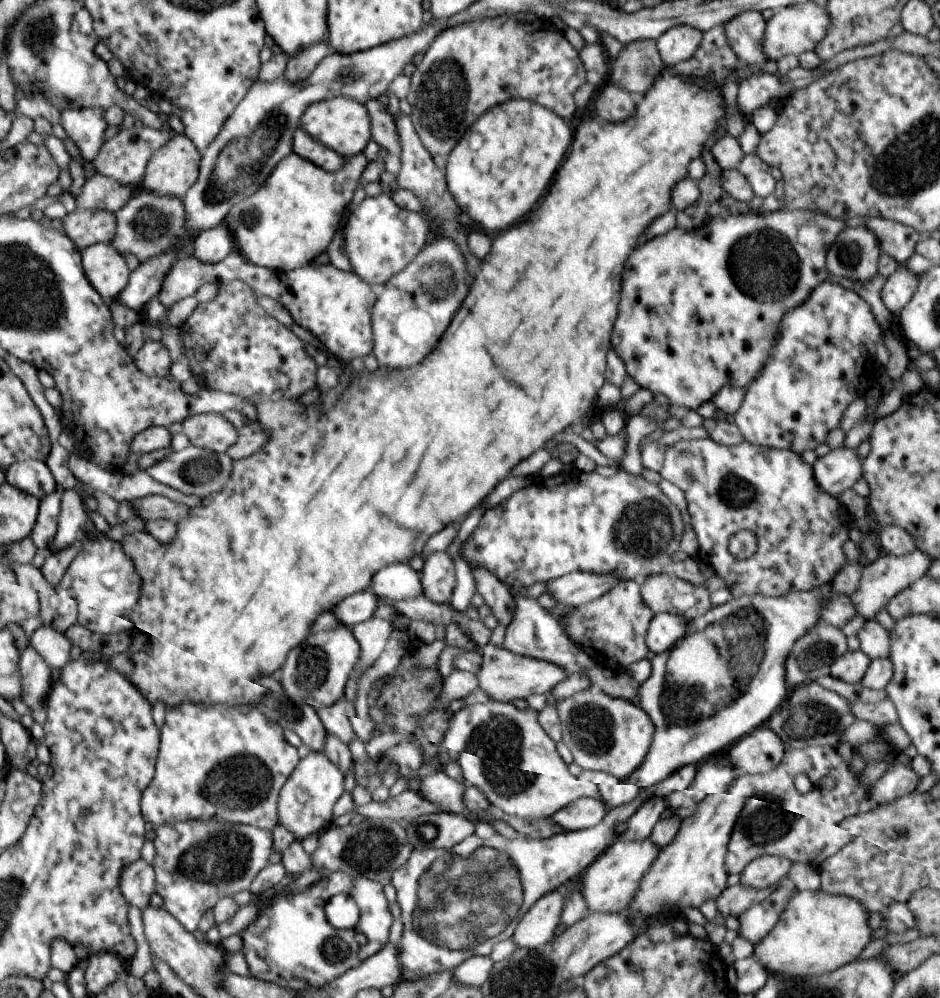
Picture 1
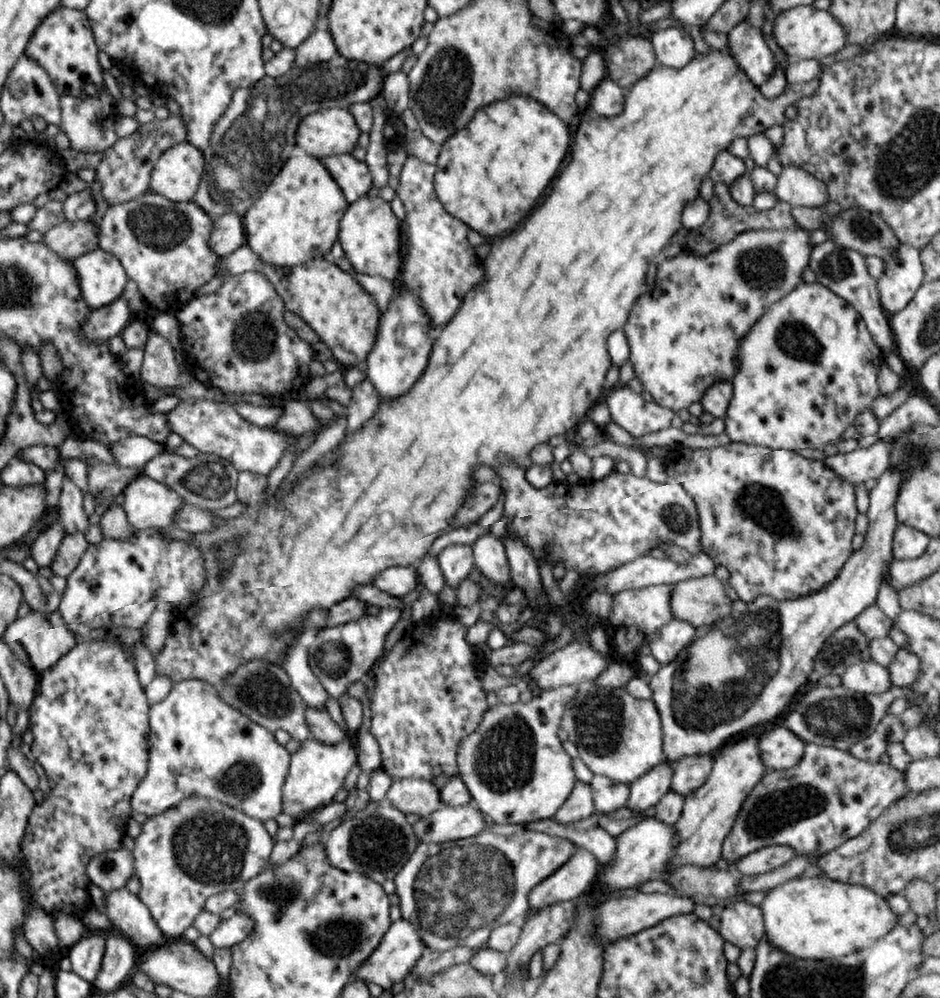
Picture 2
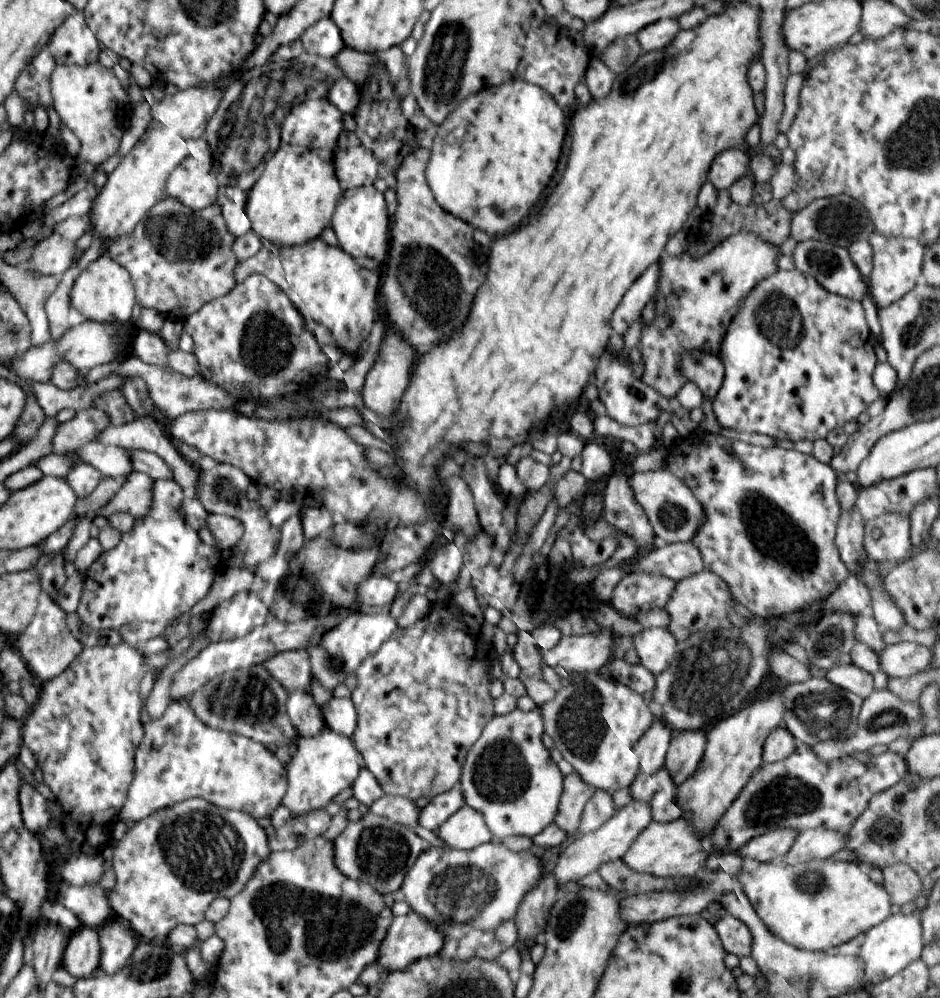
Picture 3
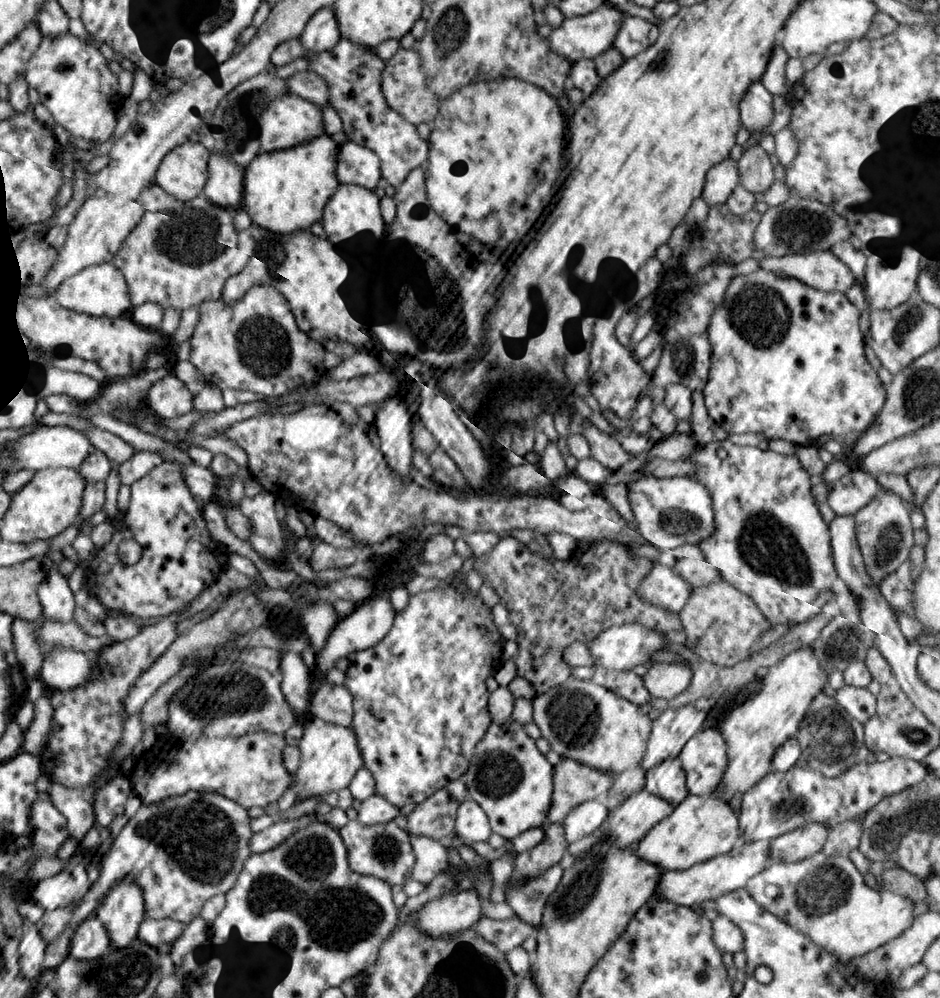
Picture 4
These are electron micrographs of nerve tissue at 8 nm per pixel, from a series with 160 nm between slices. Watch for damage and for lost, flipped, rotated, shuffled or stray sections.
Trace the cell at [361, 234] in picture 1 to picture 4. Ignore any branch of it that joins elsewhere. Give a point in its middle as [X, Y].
[354, 221]

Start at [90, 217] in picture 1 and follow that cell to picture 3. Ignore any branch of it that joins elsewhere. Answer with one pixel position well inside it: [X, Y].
[53, 256]

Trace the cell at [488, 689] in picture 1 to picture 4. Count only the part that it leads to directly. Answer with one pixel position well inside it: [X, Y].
[621, 649]

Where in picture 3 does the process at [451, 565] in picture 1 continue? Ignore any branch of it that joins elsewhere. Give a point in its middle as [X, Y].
[448, 561]

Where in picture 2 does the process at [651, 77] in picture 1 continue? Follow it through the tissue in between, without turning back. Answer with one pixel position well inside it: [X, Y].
[628, 59]

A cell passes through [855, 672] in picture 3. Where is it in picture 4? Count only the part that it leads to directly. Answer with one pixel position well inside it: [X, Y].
[859, 702]

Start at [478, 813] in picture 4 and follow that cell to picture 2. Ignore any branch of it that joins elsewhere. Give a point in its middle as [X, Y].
[450, 824]

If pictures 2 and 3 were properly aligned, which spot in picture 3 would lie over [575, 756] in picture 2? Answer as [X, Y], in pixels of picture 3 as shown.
[573, 764]

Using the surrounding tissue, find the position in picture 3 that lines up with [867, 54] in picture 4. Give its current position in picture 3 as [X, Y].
[868, 51]

